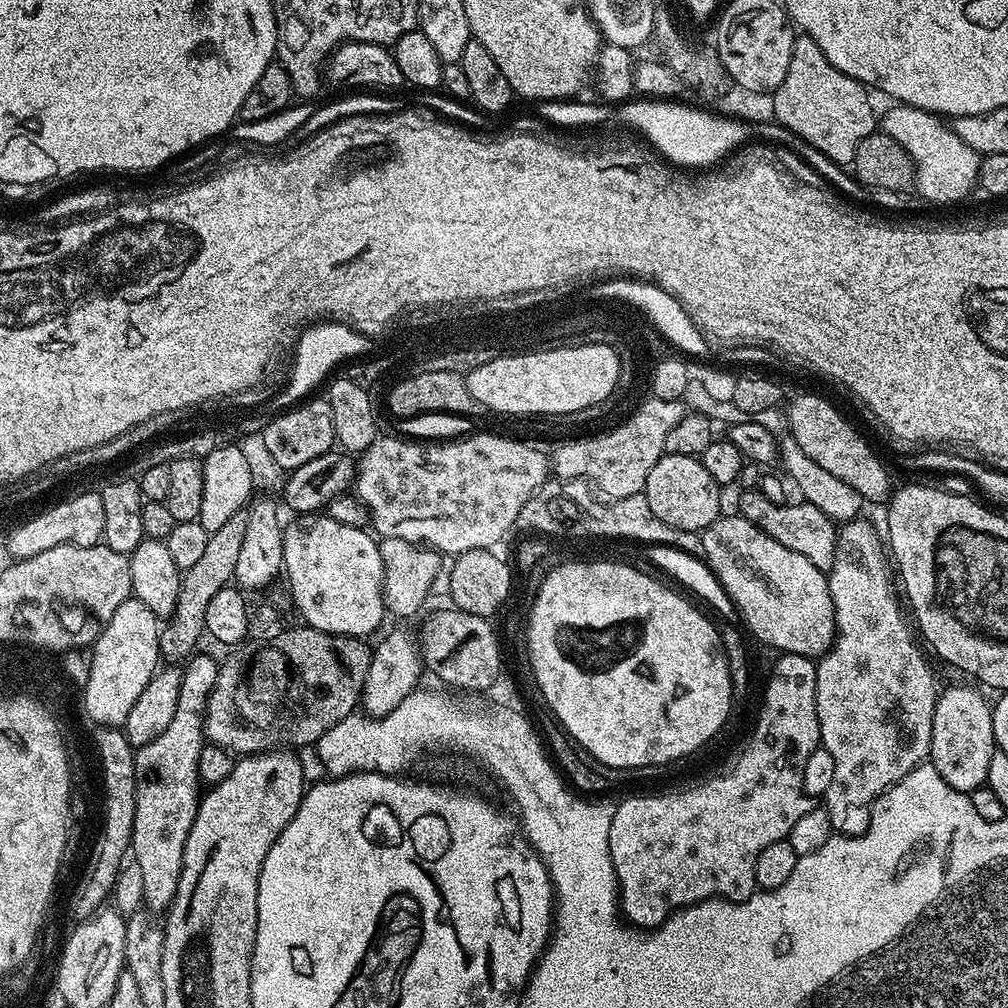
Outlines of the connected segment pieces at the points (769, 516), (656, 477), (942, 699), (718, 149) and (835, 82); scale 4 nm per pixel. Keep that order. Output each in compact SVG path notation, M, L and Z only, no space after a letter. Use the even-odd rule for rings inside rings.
M744 490L739 494L741 496L738 515L743 520L758 526L758 530L770 534L770 538L774 538L774 542L782 542L782 546L795 550L797 554L802 554L802 558L810 558L810 562L814 562L814 566L825 570L831 568L838 528L829 516L822 514L822 510L818 510L818 506L807 502L799 502L800 504L787 502L778 505L770 502L759 490Z
M664 454L650 470L650 478L646 478L643 490L646 502L650 502L650 510L654 510L654 514L662 518L666 526L698 533L720 519L720 492L722 485L710 478L710 472L702 461L695 456L682 454Z
M956 684L939 693L932 719L932 751L930 762L946 778L947 784L959 792L972 793L988 783L986 770L990 770L990 758L998 750L994 738L992 704L983 696L979 687L967 688ZM977 688L977 689L976 689ZM980 692L981 693L980 693Z
M636 98L619 105L616 120L624 128L640 132L670 164L688 170L713 167L739 151L750 139L751 125L742 120L708 112L678 100Z
M803 34L796 36L794 50L790 50L790 67L786 78L782 78L782 86L771 95L775 123L836 164L851 165L862 138L878 128L878 116L867 101L867 87L842 74L838 66L830 66L826 54L818 50L818 42Z

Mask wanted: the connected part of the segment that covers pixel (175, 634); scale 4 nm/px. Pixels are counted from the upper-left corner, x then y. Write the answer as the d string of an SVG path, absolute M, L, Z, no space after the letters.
M245 506L234 514L231 525L222 526L221 529L209 535L201 560L197 561L195 566L185 569L180 581L178 602L175 604L174 614L169 617L160 631L159 648L161 657L165 661L172 664L185 661L193 655L201 643L201 639L205 635L207 603L218 594L218 590L227 587L233 581L248 522L250 522L250 512L249 507Z

